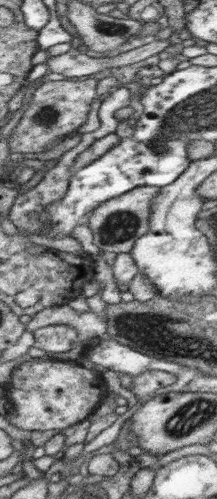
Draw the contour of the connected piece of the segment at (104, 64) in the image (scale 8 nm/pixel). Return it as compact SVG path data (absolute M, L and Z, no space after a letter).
M156 40L152 43L141 45L132 51L127 51L114 56L104 55L101 58L92 58L79 50L78 55L63 53L51 57L48 61L48 69L52 73L60 73L66 77L84 77L103 76L109 71L120 71L124 65L132 65L138 61L144 61L152 55L164 51L170 42L168 40Z

